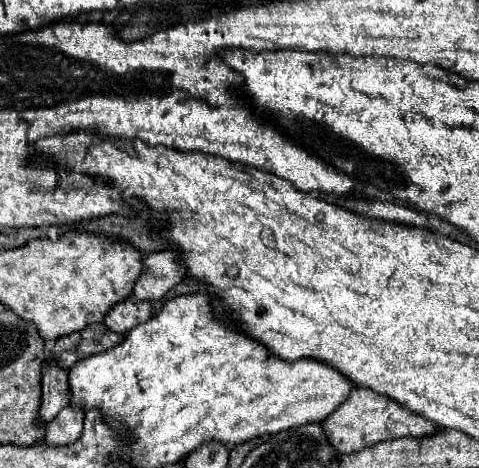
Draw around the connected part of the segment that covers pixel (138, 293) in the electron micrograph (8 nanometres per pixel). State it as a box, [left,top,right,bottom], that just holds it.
[132,250,184,300]

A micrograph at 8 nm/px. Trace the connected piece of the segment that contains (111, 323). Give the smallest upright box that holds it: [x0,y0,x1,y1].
[104,300,152,334]

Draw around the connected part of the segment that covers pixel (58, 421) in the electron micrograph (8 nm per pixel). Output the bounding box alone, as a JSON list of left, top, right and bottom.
[42,406,84,446]

